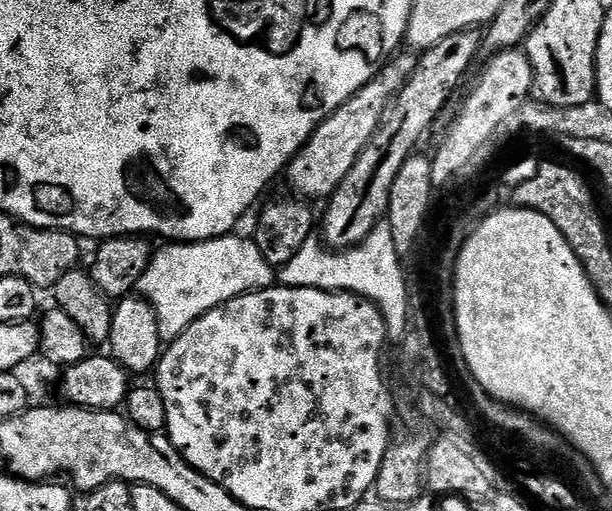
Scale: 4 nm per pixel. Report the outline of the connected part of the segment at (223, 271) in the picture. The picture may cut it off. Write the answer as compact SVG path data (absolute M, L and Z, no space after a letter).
M230 234L213 240L169 242L161 247L165 248L158 247L149 261L139 292L155 310L162 341L179 338L191 322L244 292L274 287L275 270L252 239L241 241L237 234Z

